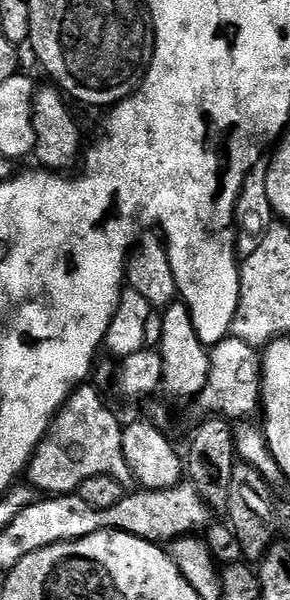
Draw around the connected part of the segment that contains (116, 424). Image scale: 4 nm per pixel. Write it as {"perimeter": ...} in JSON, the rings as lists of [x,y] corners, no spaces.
{"perimeter":[[[82,386],[69,397],[60,412],[54,417],[50,425],[49,433],[41,440],[41,445],[37,447],[37,452],[29,460],[27,469],[27,480],[38,493],[41,494],[73,494],[80,489],[87,478],[96,476],[110,476],[115,478],[120,484],[126,486],[134,483],[131,470],[127,466],[127,458],[123,450],[123,438],[125,429],[122,421],[117,421],[117,416],[105,405],[105,400],[100,396],[96,387]]]}

